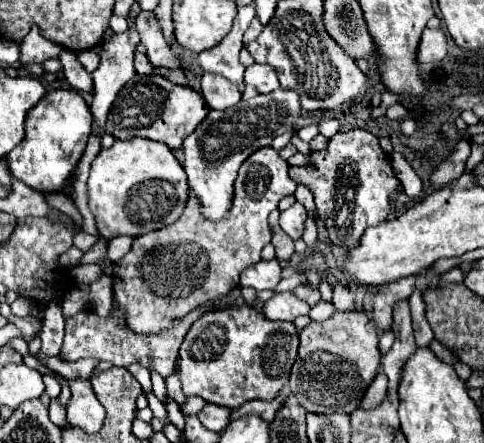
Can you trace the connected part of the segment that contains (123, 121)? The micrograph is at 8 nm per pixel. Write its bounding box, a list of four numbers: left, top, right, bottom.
[106,74,210,150]

